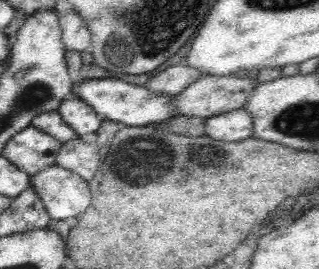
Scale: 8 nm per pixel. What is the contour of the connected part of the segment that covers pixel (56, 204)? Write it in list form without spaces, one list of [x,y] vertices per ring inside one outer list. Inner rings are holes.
[[[50,164],[31,175],[30,187],[40,197],[49,220],[65,221],[86,212],[90,206],[91,187],[76,172]]]

